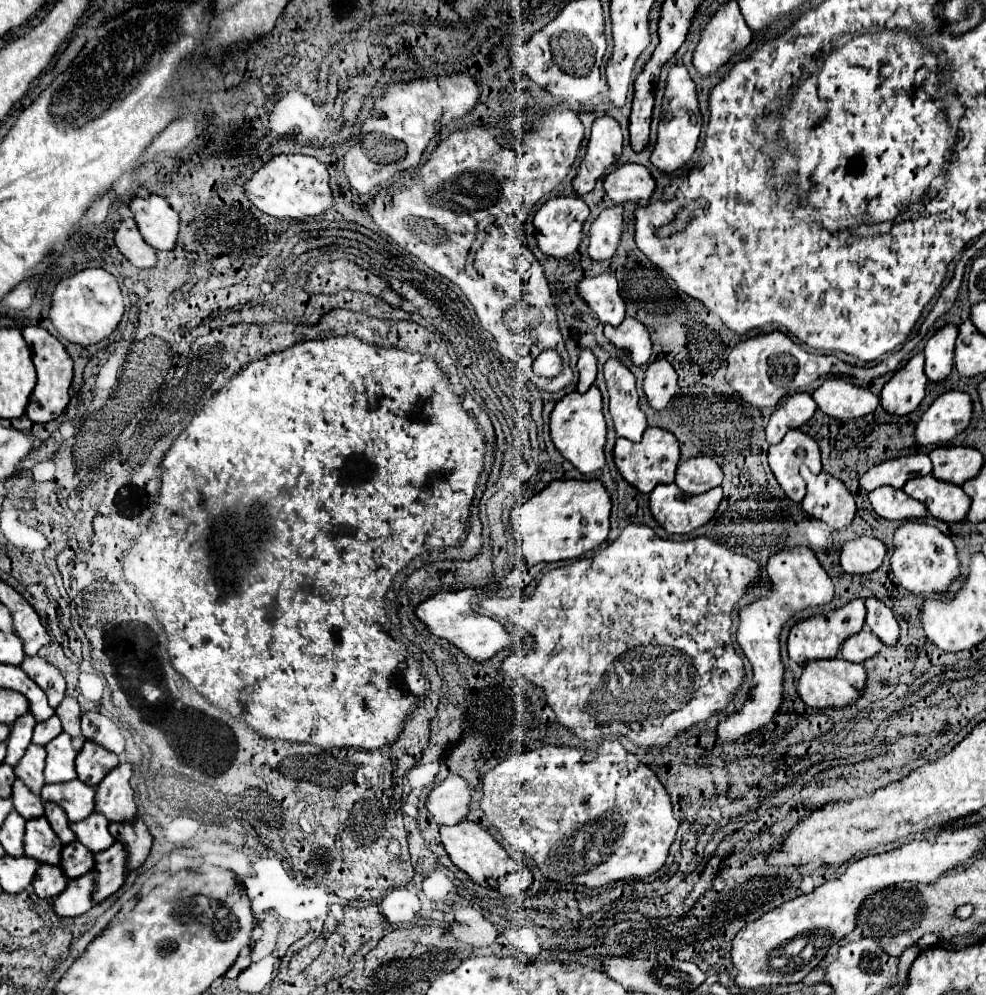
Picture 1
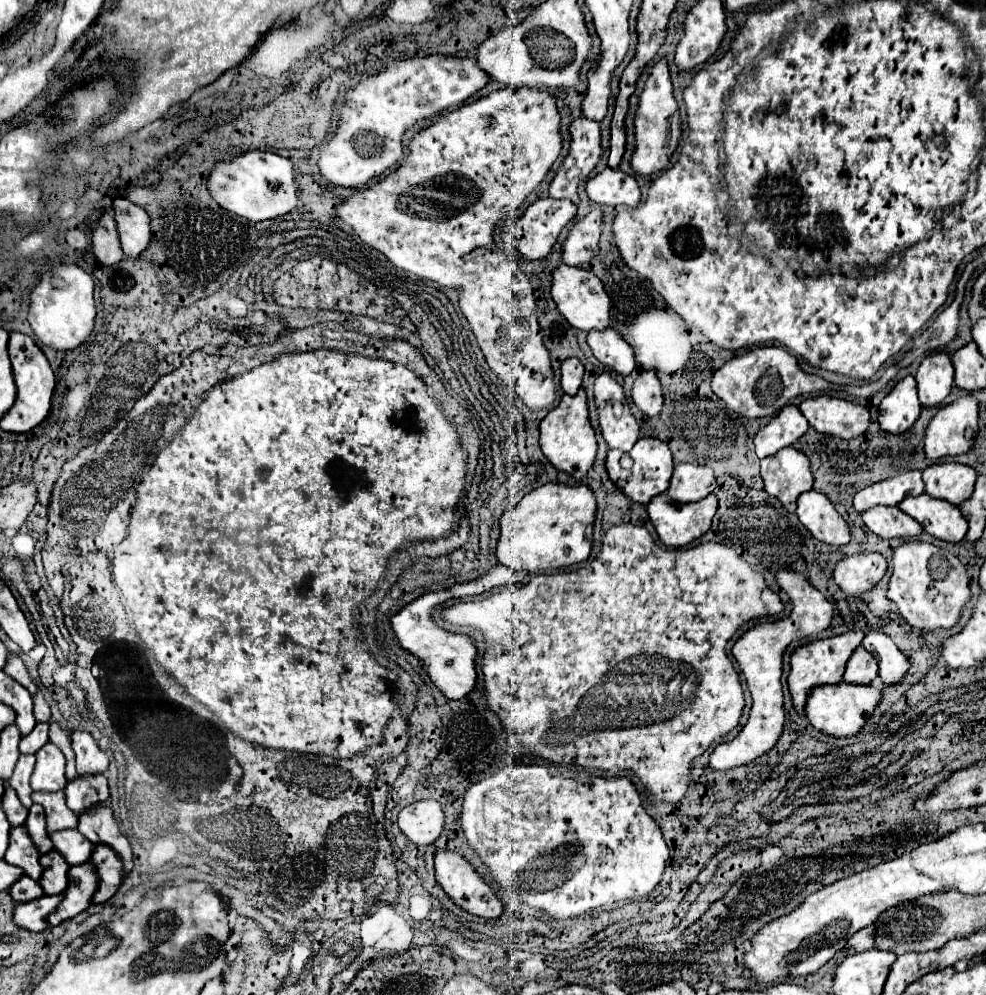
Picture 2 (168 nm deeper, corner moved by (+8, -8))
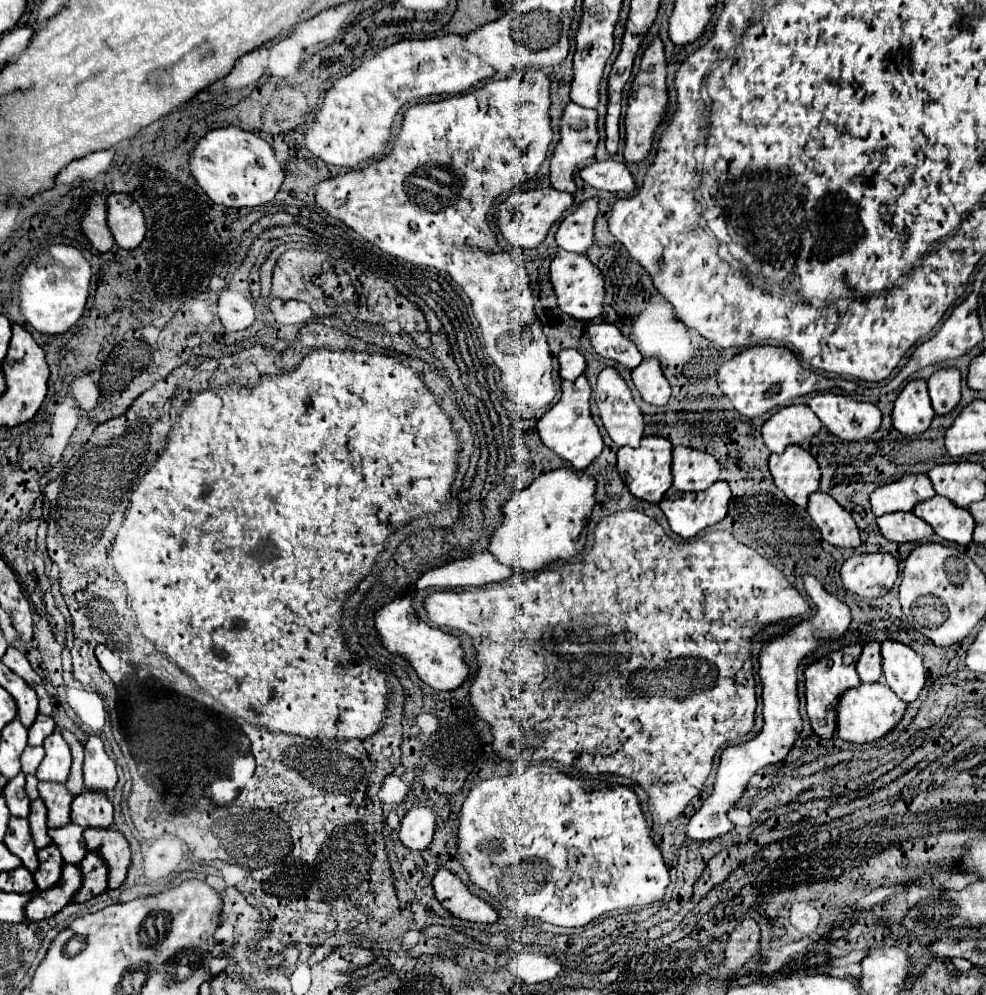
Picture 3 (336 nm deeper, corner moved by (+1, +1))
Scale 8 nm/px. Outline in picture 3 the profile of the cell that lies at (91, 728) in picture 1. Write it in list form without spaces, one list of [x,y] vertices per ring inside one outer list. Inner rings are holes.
[[[89,736],[85,744],[85,788],[111,792],[117,784],[115,762],[107,756],[103,740],[99,736]]]

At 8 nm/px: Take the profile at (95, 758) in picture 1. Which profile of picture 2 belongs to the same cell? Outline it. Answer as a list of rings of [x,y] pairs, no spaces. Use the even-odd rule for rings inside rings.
[[[86,775],[70,781],[64,791],[68,807],[82,815],[84,811],[94,809],[108,799],[108,781],[104,775]]]

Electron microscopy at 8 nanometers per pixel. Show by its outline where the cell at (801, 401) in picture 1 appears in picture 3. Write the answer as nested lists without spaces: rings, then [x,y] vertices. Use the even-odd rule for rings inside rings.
[[[793,404],[785,406],[775,412],[761,428],[765,446],[779,454],[785,450],[787,444],[801,444],[815,432],[819,432],[821,420],[811,412],[807,404]]]

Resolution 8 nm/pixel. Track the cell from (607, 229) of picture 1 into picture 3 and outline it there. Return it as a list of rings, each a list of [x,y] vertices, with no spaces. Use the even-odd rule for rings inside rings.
[[[599,198],[585,200],[575,212],[571,212],[559,226],[555,240],[559,248],[585,254],[593,244],[593,226],[599,212]]]

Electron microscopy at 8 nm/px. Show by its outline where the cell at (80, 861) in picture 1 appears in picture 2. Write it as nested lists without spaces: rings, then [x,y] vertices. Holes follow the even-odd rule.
[[[50,851],[40,857],[40,865],[44,867],[44,873],[40,877],[40,887],[44,889],[46,895],[56,895],[62,893],[68,887],[68,863],[60,853]]]

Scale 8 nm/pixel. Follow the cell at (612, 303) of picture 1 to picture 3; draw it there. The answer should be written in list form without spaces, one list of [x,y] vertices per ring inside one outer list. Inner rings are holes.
[[[559,250],[551,262],[551,284],[553,284],[553,290],[557,294],[557,306],[565,314],[573,316],[575,320],[589,322],[589,320],[603,314],[605,280],[603,280],[601,270],[595,264],[591,264],[585,254]]]

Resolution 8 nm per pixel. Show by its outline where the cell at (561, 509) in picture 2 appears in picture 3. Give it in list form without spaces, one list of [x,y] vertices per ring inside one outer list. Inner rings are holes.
[[[559,468],[541,474],[531,486],[515,492],[503,506],[503,522],[493,532],[489,552],[519,570],[539,570],[551,562],[577,556],[585,548],[581,532],[595,506],[597,482],[585,474]]]

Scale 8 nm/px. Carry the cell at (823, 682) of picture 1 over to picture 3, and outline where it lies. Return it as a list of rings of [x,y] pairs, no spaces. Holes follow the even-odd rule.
[[[881,682],[861,684],[859,688],[849,688],[839,696],[837,706],[835,706],[837,736],[851,744],[875,742],[881,736],[889,734],[899,724],[899,720],[903,718],[903,712],[905,712],[905,702]]]

